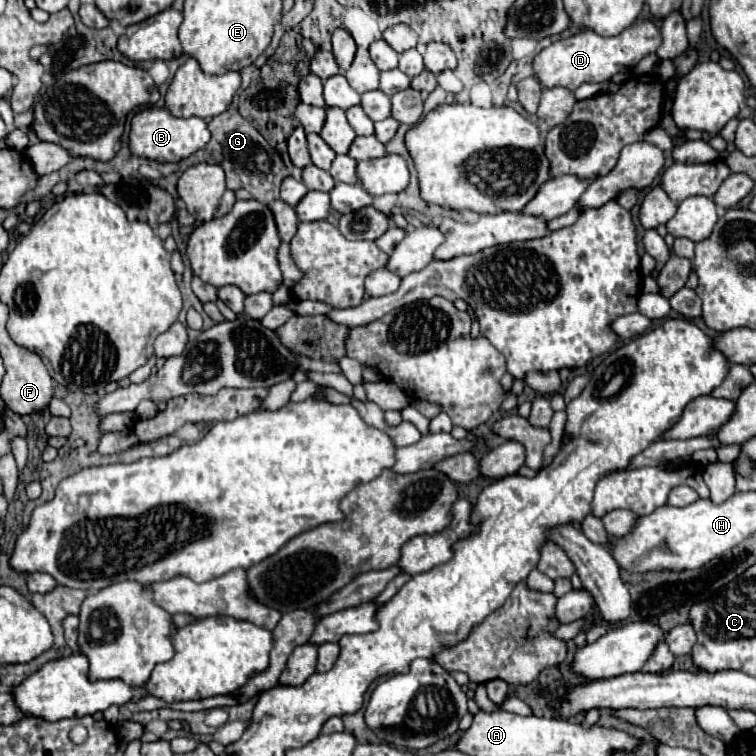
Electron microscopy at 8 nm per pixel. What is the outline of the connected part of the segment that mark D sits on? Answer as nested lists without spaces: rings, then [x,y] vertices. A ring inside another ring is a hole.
[[[635,21],[623,33],[615,37],[601,37],[593,29],[583,29],[573,37],[555,41],[545,47],[533,61],[535,75],[543,83],[543,87],[563,85],[575,91],[581,83],[603,83],[609,81],[615,73],[631,71],[645,55],[655,53],[661,45],[661,31],[653,21]]]

